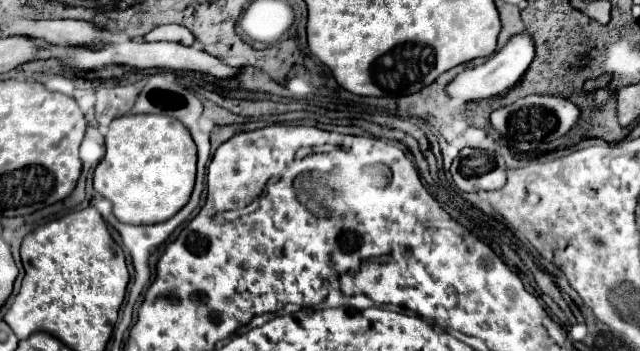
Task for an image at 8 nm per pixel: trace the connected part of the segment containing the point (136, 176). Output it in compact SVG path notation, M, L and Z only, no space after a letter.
M153 113L119 117L109 125L105 149L107 153L93 175L93 187L100 197L94 205L113 205L113 215L123 223L161 223L189 201L195 185L197 149L181 121Z

